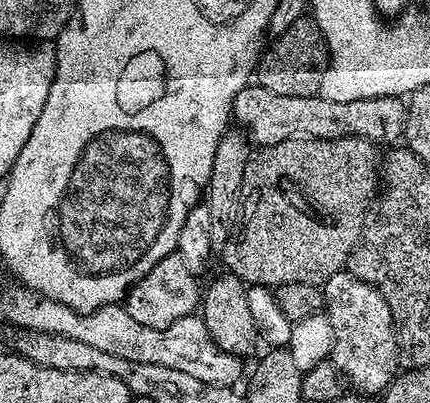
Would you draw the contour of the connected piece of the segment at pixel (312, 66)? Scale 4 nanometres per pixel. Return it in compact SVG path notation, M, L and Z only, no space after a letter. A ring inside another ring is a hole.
M311 17L299 18L286 32L271 39L272 47L260 55L254 75L255 81L270 92L293 94L294 96L319 95L324 85L324 72L328 68L328 45L324 42L324 33L318 29Z

